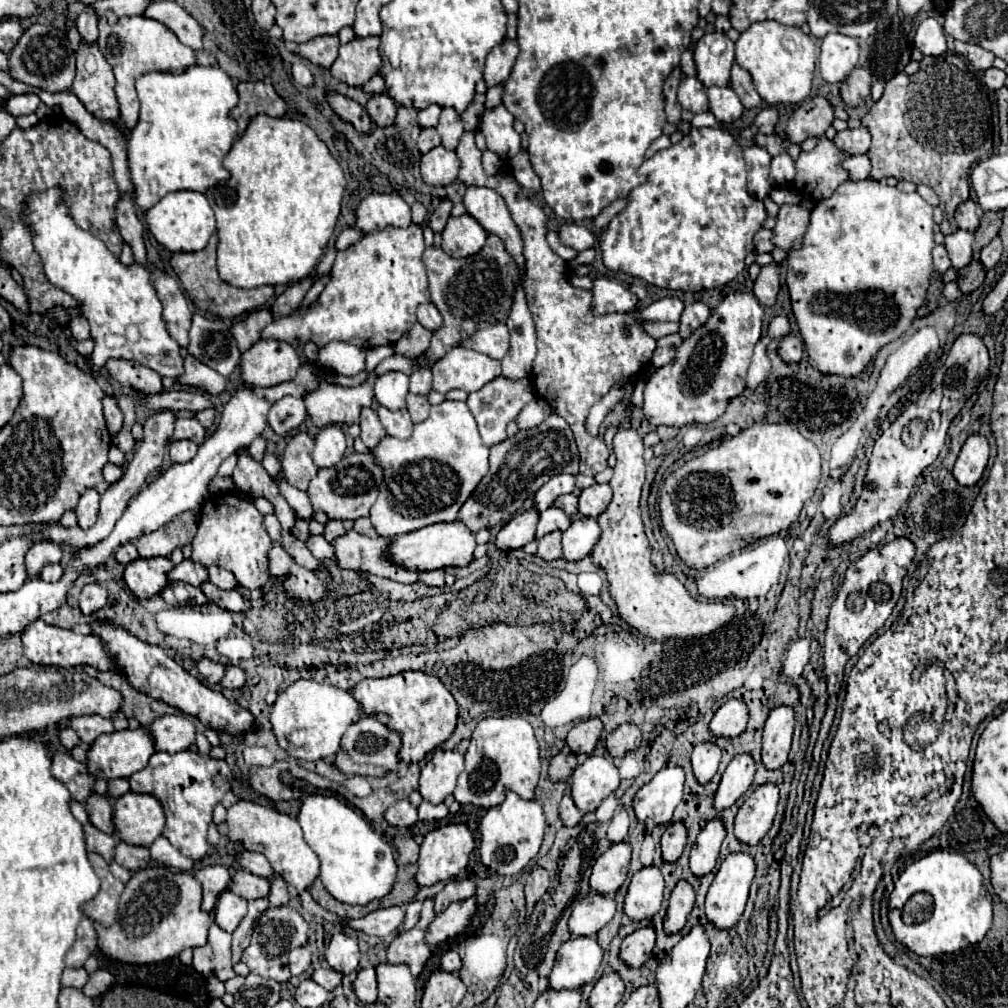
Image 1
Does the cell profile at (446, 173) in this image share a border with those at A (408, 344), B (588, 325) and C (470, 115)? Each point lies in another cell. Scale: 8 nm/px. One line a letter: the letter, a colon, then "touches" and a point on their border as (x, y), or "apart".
A: apart
B: touches (460, 164)
C: apart

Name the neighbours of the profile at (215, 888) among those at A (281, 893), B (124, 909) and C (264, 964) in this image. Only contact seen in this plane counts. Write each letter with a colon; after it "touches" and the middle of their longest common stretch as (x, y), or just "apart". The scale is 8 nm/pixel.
A: apart
B: touches (202, 894)
C: apart

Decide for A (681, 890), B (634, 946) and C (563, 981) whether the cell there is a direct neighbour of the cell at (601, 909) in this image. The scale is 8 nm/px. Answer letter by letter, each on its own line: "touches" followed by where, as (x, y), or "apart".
A: apart
B: apart
C: touches (583, 935)

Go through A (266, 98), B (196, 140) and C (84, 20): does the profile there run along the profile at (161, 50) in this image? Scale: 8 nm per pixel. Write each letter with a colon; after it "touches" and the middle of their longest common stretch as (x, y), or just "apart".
A: apart
B: touches (146, 73)
C: touches (98, 30)

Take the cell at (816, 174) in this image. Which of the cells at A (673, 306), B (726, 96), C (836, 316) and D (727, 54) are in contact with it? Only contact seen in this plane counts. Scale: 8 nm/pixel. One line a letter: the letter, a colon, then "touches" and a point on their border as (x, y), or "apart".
A: apart
B: apart
C: touches (833, 192)
D: apart

